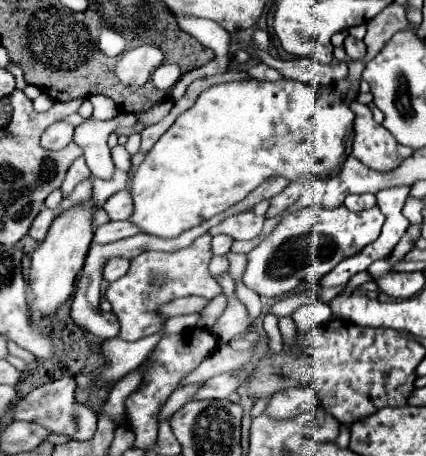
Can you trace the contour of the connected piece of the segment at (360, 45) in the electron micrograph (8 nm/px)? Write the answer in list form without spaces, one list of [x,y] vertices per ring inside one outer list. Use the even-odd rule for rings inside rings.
[[[350,35],[344,41],[344,49],[346,49],[346,53],[348,53],[350,59],[364,59],[366,57],[366,45],[364,45],[364,41],[358,41],[358,39],[350,37]]]

